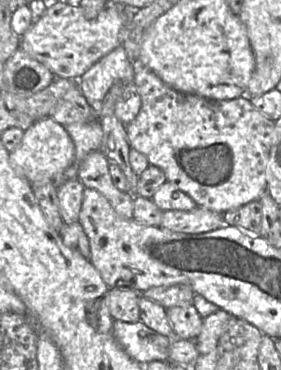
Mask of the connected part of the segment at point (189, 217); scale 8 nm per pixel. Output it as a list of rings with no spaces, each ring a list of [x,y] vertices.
[[[196,206],[192,210],[163,211],[160,227],[183,233],[203,233],[224,226],[223,213]]]

